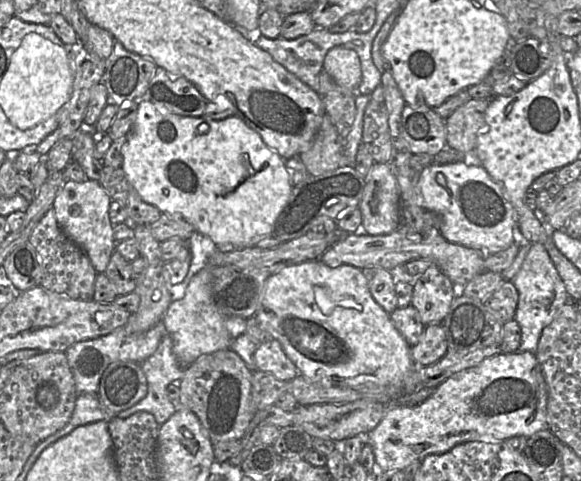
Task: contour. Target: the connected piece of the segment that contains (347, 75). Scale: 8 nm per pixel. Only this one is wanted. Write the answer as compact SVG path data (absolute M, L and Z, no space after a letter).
M336 46L328 51L323 69L341 87L357 93L362 79L358 54L351 49Z

